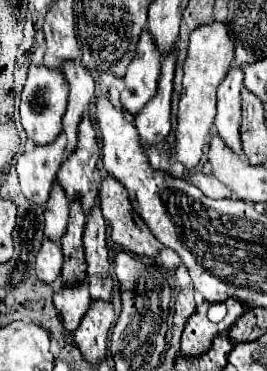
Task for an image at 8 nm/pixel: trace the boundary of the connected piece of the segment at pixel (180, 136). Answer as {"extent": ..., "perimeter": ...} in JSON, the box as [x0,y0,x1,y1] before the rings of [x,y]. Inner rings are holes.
{"extent":[171,23,235,169],"perimeter":[[[223,23],[201,25],[191,33],[187,59],[183,63],[183,91],[179,99],[177,113],[177,129],[175,129],[175,149],[171,153],[171,163],[181,163],[185,169],[193,169],[199,165],[203,147],[209,139],[209,129],[215,119],[215,89],[225,77],[235,57],[233,41]]]}

